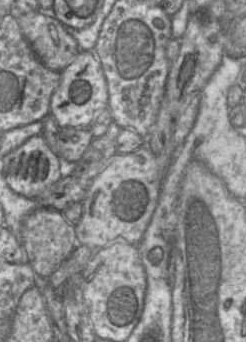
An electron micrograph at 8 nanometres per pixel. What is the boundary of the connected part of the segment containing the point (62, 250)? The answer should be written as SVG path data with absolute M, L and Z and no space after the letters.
M41 207L31 212L21 227L21 244L28 263L39 278L48 279L51 274L70 256L76 245L75 226L71 225L63 212Z

